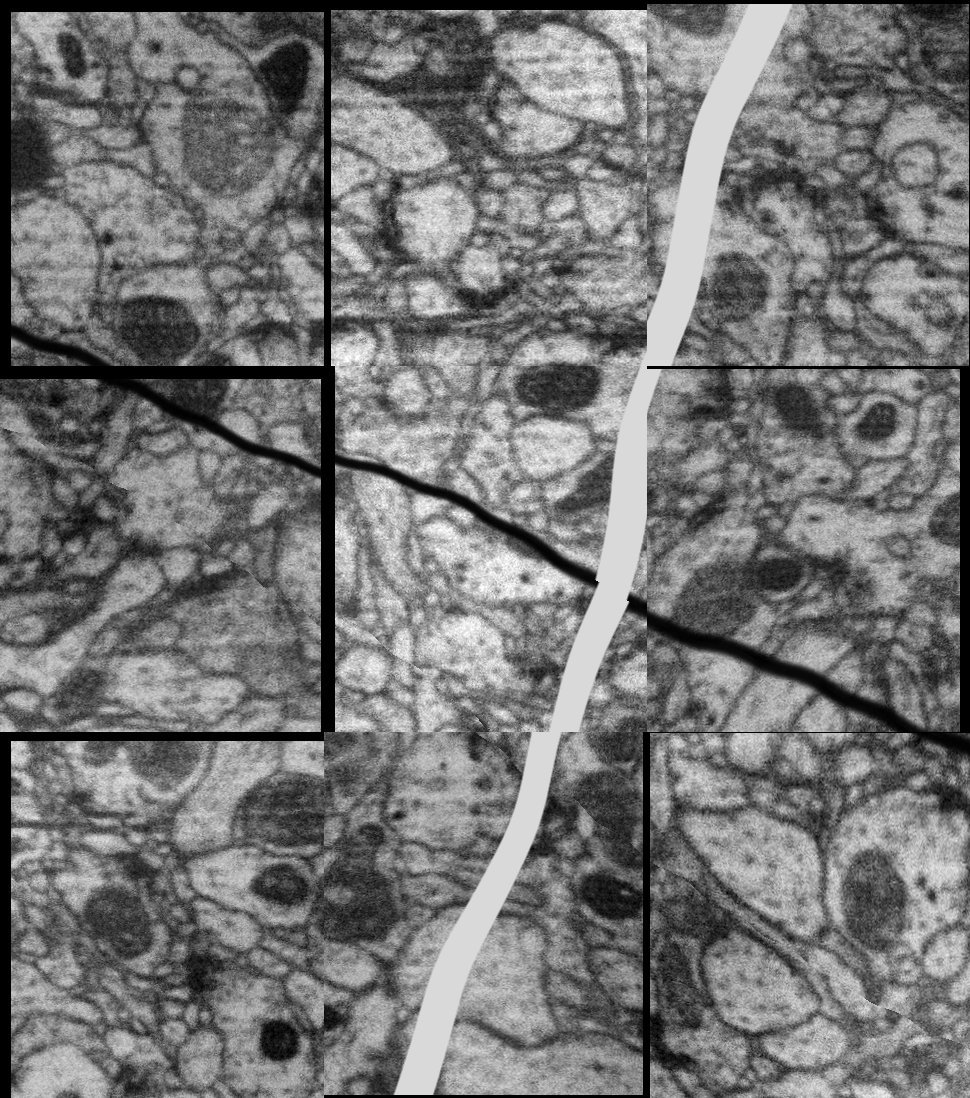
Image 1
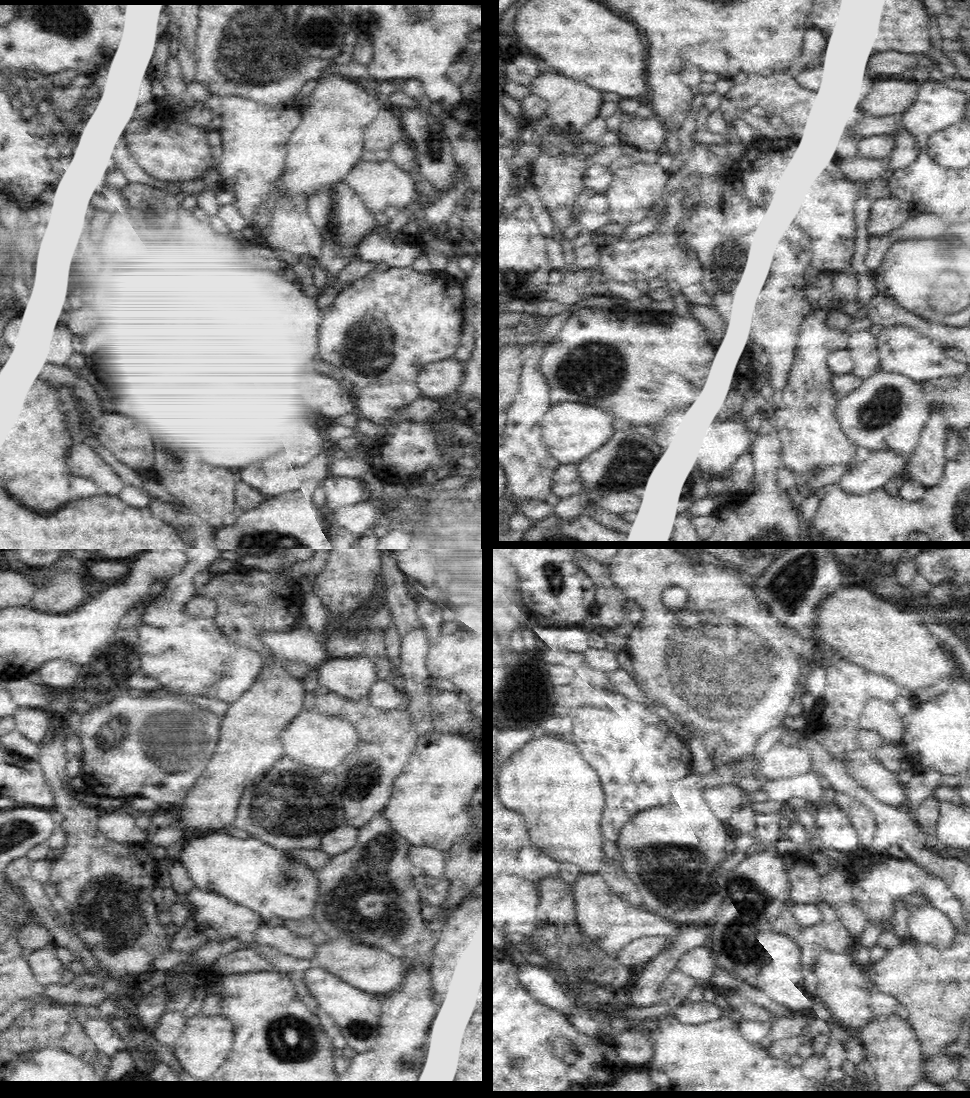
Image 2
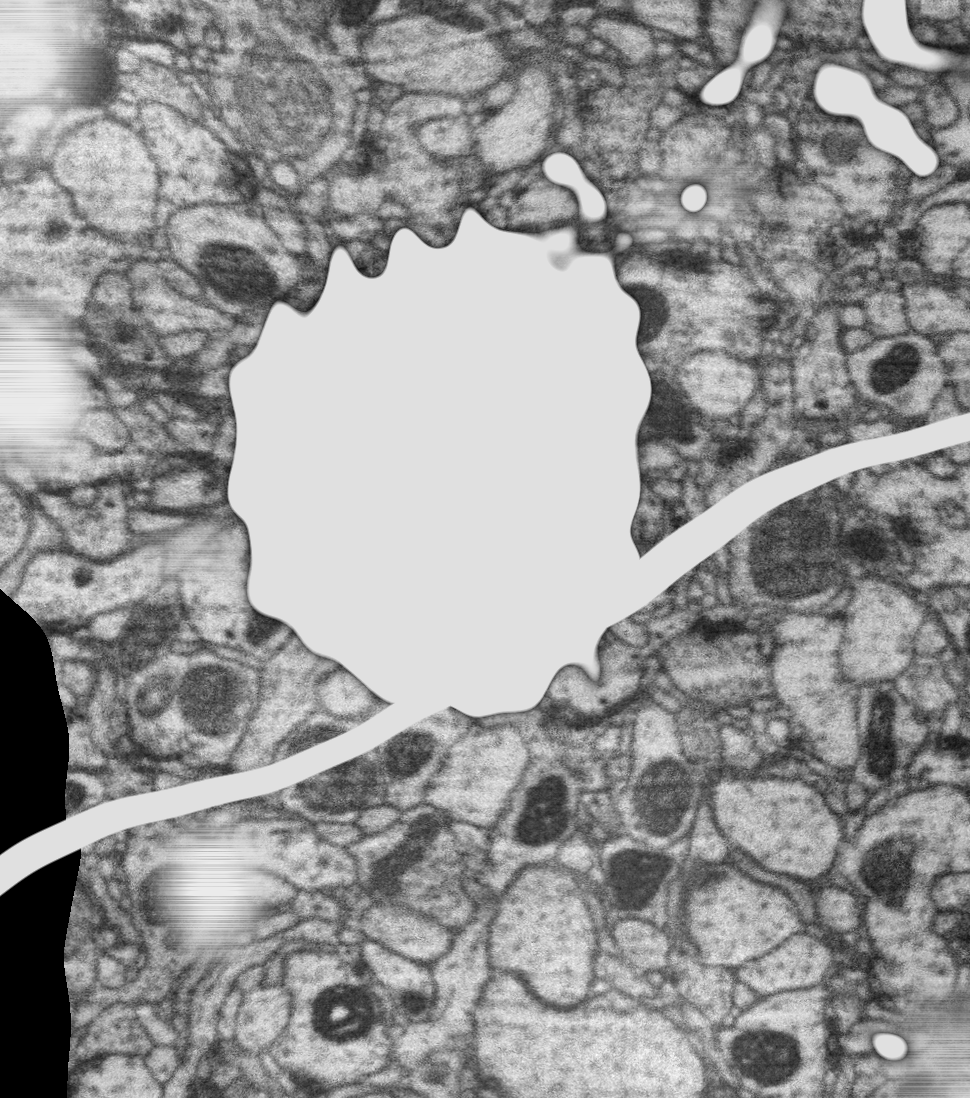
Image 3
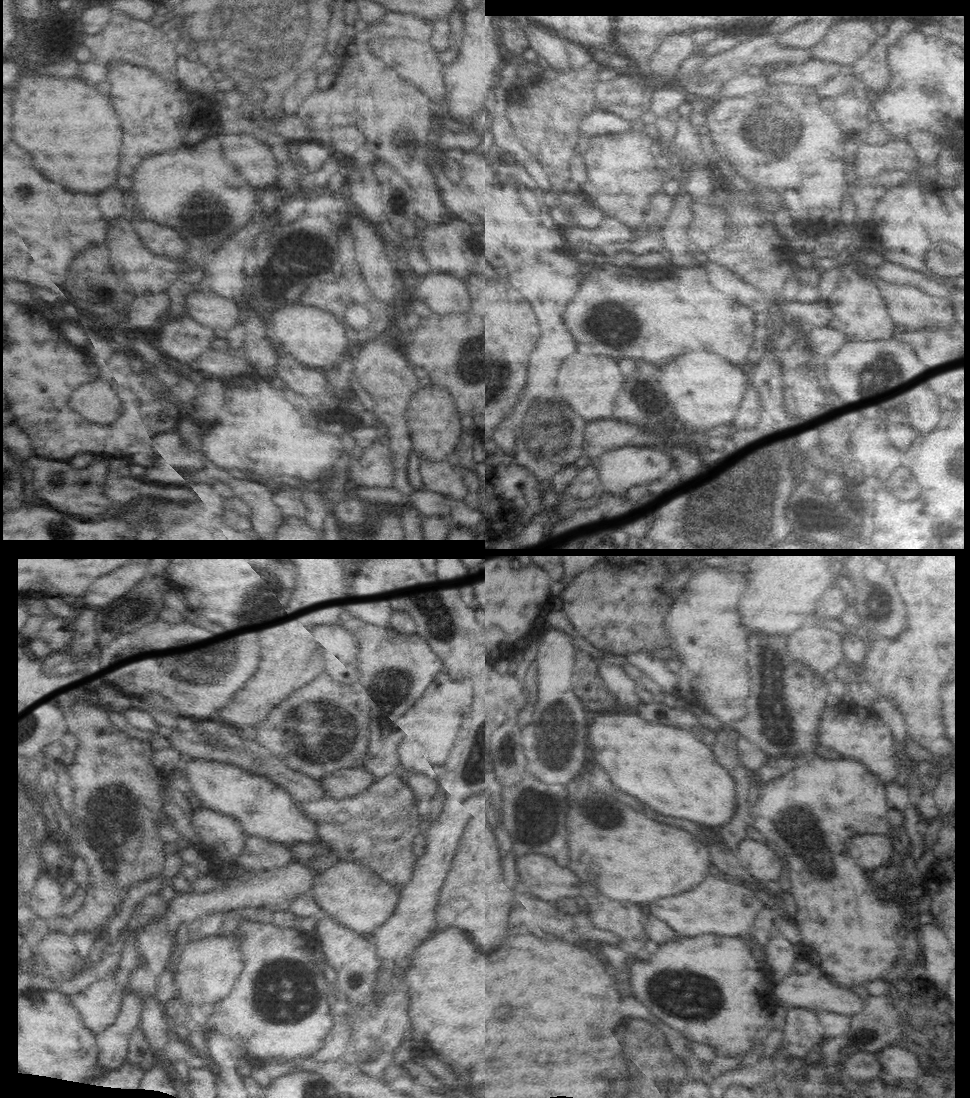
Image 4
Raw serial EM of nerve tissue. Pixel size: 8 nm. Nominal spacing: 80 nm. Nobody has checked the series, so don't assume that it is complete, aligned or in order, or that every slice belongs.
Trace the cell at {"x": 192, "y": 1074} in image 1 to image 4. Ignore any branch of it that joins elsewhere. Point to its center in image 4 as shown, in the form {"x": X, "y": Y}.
{"x": 209, "y": 970}

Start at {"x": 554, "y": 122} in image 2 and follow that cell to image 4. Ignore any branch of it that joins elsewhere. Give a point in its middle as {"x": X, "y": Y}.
{"x": 551, "y": 51}

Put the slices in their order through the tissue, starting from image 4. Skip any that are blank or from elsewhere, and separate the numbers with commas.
4, 3, 2, 1

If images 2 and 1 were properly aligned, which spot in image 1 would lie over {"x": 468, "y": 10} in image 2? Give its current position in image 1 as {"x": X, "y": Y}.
{"x": 948, "y": 549}

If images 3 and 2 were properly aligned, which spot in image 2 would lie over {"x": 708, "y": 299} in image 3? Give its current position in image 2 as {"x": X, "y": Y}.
{"x": 672, "y": 350}

